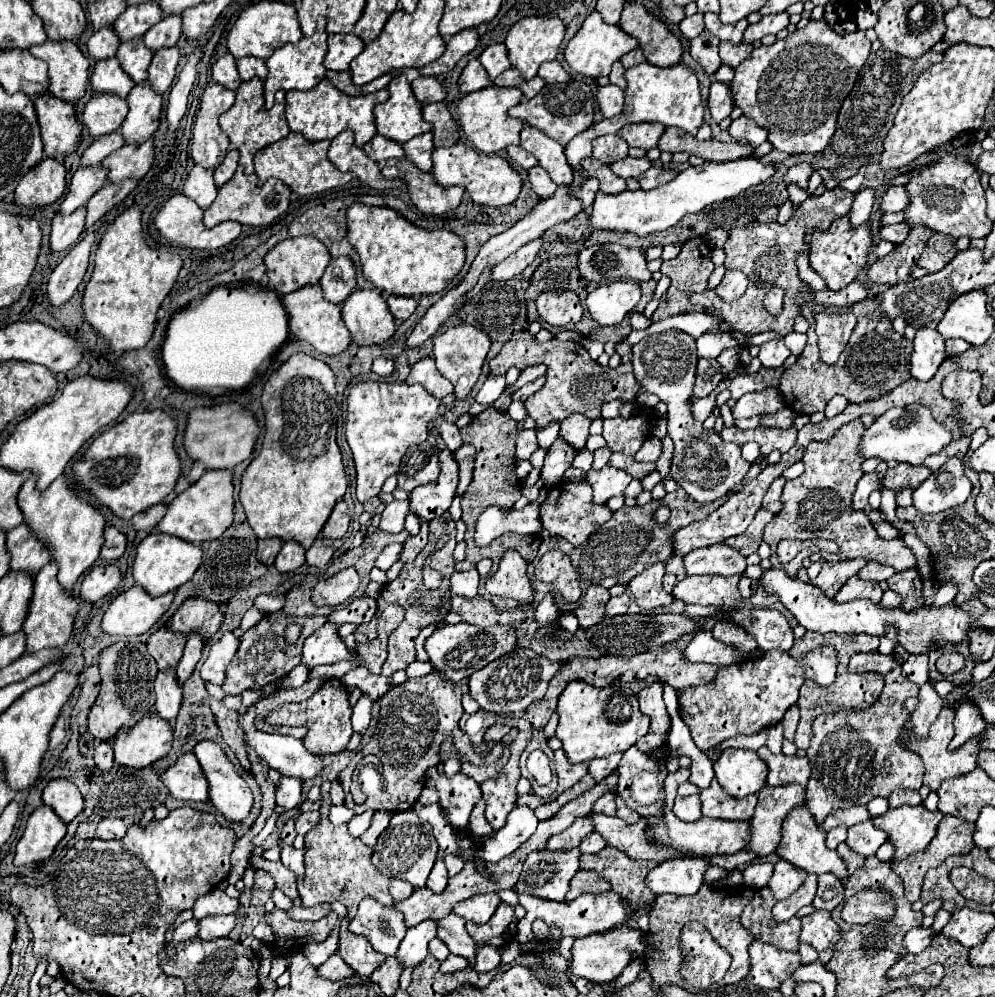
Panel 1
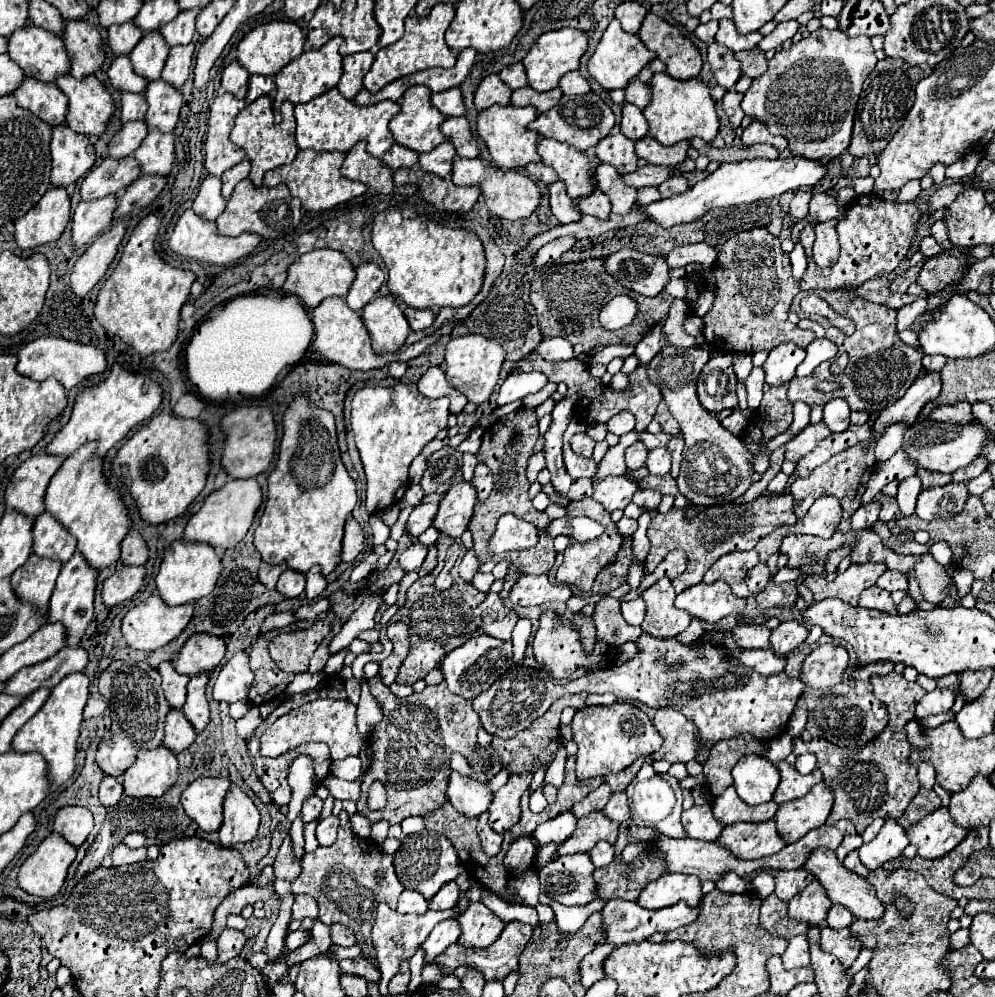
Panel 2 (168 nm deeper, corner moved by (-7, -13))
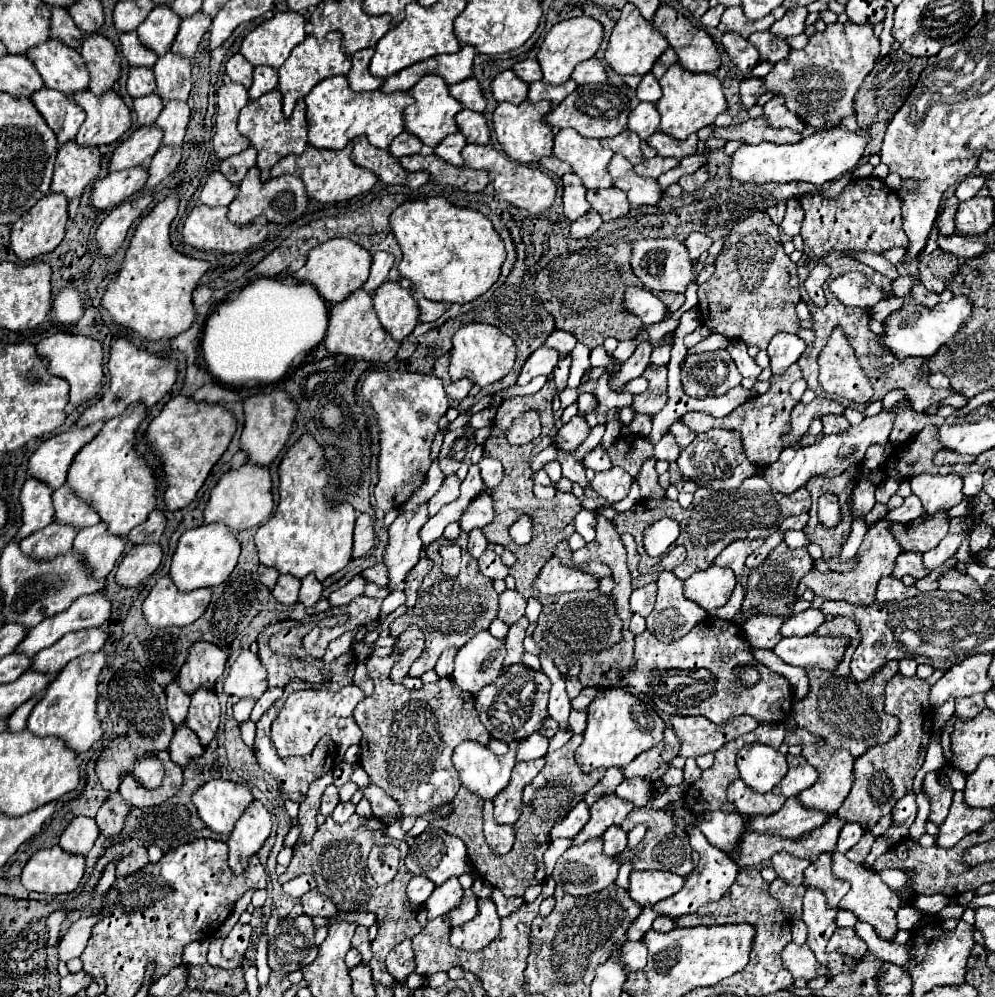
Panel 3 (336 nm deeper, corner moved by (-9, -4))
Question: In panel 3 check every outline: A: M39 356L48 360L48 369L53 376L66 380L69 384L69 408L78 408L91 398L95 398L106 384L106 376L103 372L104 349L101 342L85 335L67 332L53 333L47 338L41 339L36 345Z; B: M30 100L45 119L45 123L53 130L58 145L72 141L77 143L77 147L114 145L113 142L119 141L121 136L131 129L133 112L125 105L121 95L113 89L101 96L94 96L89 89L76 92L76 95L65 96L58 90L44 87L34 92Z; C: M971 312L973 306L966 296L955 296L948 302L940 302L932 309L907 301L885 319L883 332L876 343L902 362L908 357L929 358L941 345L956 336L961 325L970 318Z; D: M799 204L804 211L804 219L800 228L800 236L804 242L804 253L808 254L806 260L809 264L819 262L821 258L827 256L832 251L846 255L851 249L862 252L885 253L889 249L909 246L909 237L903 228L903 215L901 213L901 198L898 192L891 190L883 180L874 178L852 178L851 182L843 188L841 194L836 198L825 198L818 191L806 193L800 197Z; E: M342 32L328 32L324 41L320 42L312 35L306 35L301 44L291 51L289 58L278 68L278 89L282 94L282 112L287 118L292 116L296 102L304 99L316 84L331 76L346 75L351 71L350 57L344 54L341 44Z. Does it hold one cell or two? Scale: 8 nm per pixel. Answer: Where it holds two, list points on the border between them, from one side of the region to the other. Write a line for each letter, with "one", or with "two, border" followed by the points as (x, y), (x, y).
A: one
B: two, border (71, 96), (85, 114), (84, 121), (75, 136), (75, 140)
C: one
D: one
E: one

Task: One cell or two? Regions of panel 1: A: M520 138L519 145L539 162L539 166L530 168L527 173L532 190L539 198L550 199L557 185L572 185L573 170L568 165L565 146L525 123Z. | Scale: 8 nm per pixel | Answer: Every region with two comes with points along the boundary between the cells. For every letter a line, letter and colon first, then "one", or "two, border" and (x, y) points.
A: two, border (539, 166), (548, 175), (557, 184)

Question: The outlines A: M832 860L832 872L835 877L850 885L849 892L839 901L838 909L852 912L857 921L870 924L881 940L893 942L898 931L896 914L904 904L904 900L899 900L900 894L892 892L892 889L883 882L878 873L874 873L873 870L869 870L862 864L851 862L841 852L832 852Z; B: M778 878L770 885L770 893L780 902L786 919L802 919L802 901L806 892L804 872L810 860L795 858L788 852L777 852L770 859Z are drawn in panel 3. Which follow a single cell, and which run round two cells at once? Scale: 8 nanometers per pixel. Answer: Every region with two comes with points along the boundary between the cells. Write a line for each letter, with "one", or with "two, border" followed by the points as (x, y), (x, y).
A: one
B: two, border (778, 877), (789, 883), (803, 885)

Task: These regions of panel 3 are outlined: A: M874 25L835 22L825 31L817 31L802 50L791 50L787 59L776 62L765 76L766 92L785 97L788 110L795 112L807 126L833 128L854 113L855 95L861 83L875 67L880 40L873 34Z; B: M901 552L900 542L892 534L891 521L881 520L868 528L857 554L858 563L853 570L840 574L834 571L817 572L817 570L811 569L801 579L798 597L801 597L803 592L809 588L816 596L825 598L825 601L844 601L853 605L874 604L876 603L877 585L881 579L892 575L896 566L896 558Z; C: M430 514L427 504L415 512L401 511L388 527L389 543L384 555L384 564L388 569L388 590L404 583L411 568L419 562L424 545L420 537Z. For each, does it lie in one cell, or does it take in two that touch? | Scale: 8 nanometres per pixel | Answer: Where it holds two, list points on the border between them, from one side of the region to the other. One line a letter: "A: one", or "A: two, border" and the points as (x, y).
A: one
B: one
C: one

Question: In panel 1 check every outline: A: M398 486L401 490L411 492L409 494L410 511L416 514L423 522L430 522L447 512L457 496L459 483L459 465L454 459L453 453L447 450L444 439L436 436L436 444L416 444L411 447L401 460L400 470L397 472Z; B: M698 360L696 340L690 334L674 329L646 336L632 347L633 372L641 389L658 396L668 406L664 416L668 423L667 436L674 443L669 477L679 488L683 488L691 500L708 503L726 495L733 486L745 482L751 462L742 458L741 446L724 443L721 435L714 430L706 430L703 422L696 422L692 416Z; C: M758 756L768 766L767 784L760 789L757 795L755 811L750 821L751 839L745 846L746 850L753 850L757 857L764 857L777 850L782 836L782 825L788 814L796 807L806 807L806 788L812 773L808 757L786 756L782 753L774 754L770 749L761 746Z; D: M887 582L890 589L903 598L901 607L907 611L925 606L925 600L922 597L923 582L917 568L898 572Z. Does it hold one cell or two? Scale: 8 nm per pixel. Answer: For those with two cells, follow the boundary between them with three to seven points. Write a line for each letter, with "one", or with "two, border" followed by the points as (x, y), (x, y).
A: two, border (446, 449), (438, 455), (440, 473), (436, 479), (418, 485), (411, 493)
B: one
C: two, border (767, 784), (779, 786), (787, 783), (797, 783), (804, 787)
D: one

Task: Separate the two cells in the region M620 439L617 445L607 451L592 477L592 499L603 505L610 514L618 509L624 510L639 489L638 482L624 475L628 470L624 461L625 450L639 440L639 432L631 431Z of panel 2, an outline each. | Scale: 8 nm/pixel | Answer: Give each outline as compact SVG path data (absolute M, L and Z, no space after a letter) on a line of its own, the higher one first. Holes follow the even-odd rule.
M636 430L622 435L621 440L614 447L610 447L605 457L597 466L595 476L592 477L592 482L598 482L608 476L624 476L628 470L624 461L624 453L627 447L639 440L639 432Z
M625 475L608 476L592 484L592 499L611 514L618 509L624 510L638 489L638 482L627 479Z

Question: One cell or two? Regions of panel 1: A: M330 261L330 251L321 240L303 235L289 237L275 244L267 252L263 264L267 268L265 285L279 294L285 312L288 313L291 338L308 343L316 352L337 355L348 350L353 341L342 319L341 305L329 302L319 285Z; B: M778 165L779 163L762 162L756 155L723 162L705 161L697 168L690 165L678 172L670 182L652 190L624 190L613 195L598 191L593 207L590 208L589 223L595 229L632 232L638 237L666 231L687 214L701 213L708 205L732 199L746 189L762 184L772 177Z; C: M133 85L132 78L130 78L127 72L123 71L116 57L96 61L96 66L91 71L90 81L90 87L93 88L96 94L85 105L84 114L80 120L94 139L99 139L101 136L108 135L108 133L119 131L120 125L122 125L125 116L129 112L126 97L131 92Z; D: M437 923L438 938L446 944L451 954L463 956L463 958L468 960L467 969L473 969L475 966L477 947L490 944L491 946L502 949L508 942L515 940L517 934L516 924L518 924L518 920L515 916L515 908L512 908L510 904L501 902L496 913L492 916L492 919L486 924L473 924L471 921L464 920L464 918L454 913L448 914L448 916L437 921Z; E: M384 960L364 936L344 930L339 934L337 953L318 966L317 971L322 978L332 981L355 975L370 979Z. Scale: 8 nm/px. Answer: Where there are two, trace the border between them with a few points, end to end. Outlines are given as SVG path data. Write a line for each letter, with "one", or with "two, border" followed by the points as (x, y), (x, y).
A: two, border (318, 284), (308, 284), (281, 297)
B: one
C: two, border (96, 94), (116, 93), (125, 98)
D: two, border (467, 921), (464, 924), (465, 930), (476, 947)
E: two, border (337, 952), (347, 963), (356, 974)

